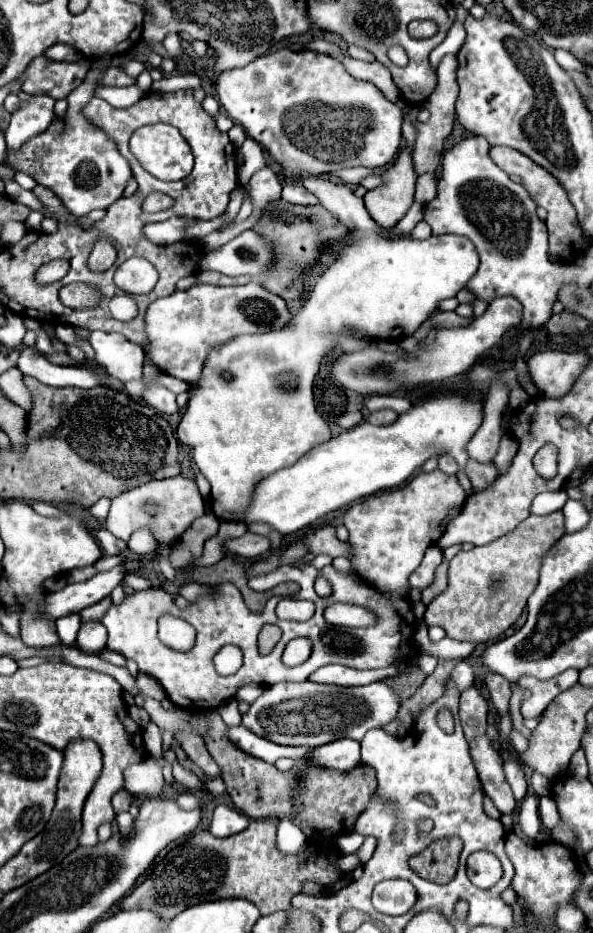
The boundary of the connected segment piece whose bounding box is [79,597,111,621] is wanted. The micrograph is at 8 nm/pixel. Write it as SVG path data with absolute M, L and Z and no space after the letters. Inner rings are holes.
M105 597L99 603L95 603L91 607L85 607L83 611L79 611L81 621L101 621L103 615L105 615L105 609L109 609L109 607L111 607L111 597Z

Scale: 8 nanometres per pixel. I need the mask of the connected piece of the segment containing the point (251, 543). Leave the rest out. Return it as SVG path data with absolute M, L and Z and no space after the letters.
M247 531L243 537L239 539L229 539L225 543L225 549L227 551L233 551L241 557L259 557L263 553L267 553L271 549L271 543L269 543L269 537L263 537L263 535L255 535L251 531Z

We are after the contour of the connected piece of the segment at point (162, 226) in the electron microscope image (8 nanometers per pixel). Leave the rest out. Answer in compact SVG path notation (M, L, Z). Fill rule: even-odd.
M173 217L167 219L163 223L149 223L145 225L145 237L153 243L159 245L167 245L167 243L175 243L175 241L183 241L185 229L193 223L195 219L181 219L181 217Z

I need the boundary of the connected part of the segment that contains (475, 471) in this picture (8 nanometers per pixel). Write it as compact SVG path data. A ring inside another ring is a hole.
M469 459L467 467L465 467L467 477L471 479L471 485L475 489L475 493L481 493L485 489L489 489L491 483L495 483L497 479L497 467L493 463L477 463L473 459Z

